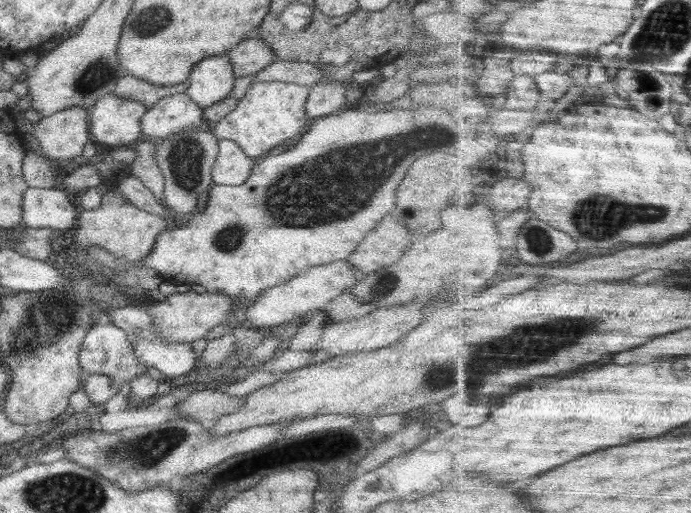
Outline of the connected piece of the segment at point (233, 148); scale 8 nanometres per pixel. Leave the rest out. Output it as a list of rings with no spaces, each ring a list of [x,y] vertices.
[[[220,139],[212,166],[213,185],[241,186],[250,177],[257,160],[249,158],[234,141]]]

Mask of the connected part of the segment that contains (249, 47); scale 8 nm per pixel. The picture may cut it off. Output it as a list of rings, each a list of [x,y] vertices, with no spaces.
[[[251,35],[232,47],[226,55],[230,58],[236,77],[252,76],[277,60],[274,52],[264,44],[264,40],[255,39]]]

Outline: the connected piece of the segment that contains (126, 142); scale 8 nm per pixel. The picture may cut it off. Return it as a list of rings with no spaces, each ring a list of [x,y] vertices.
[[[116,94],[101,96],[91,108],[91,139],[110,147],[132,147],[143,134],[140,119],[146,108],[136,100],[118,98]]]

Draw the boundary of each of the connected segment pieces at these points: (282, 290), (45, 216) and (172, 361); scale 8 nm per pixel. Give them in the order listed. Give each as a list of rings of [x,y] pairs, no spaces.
[[[332,262],[326,266],[312,266],[282,284],[271,286],[261,292],[258,299],[246,308],[244,325],[260,330],[292,322],[296,318],[318,312],[338,295],[348,290],[354,282],[354,270],[346,262]]]
[[[28,188],[22,194],[22,226],[49,230],[69,230],[76,227],[76,207],[60,188]]]
[[[130,305],[114,307],[108,309],[107,312],[110,314],[110,320],[112,320],[114,326],[126,331],[129,340],[131,340],[131,346],[133,346],[135,355],[139,358],[139,361],[142,362],[142,364],[160,370],[161,374],[165,374],[168,378],[182,376],[182,374],[186,374],[187,372],[194,373],[199,360],[197,359],[196,354],[192,352],[191,344],[184,342],[170,343],[168,340],[160,340],[160,338],[156,338],[154,332],[152,332],[152,318],[148,316],[146,308],[138,308]]]

